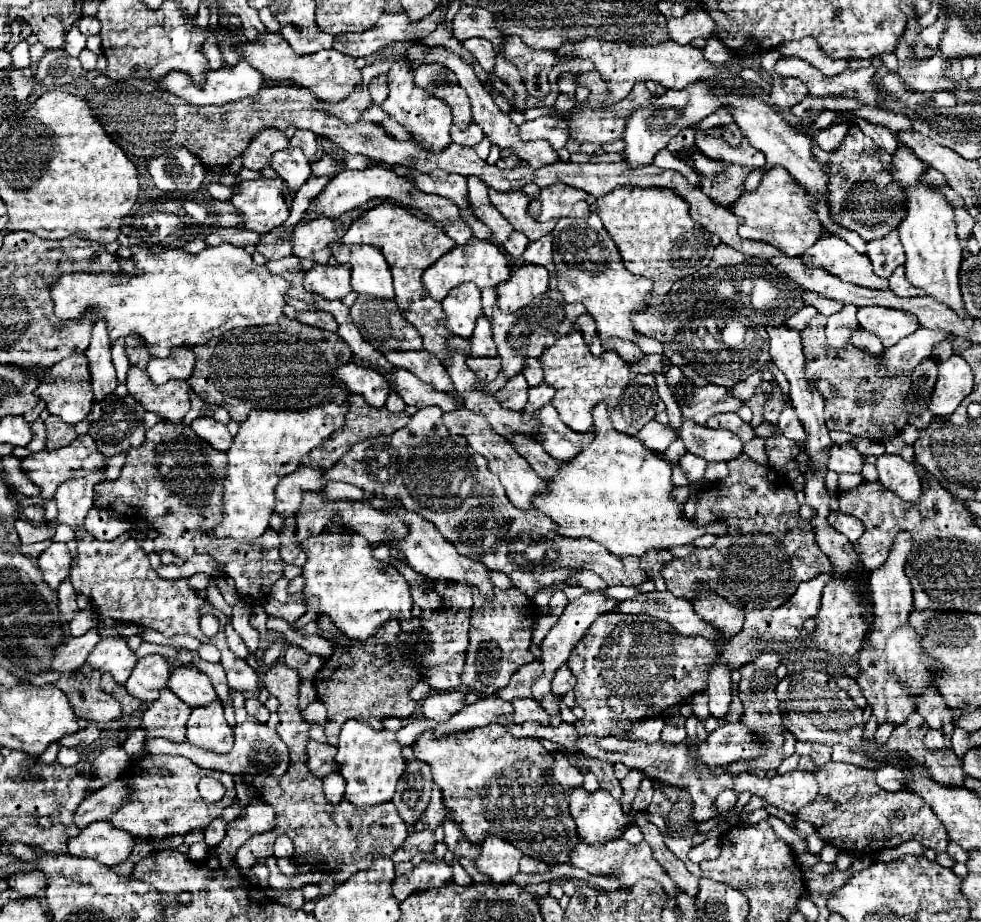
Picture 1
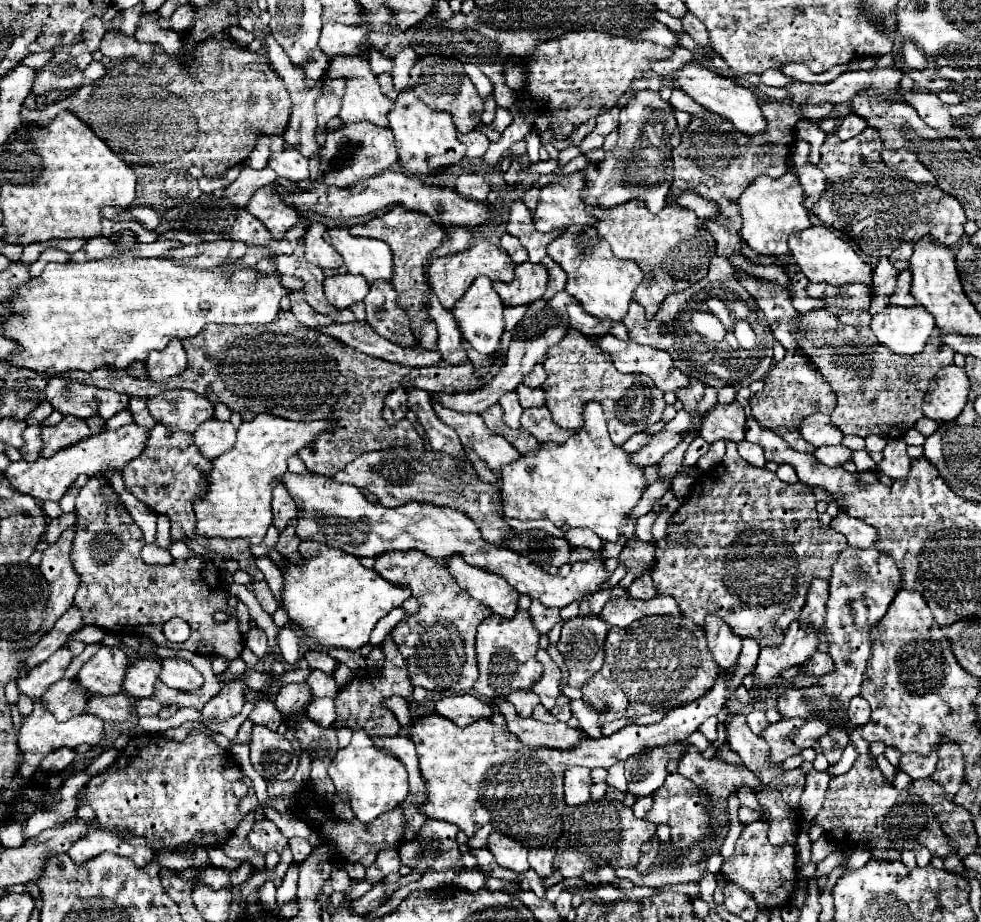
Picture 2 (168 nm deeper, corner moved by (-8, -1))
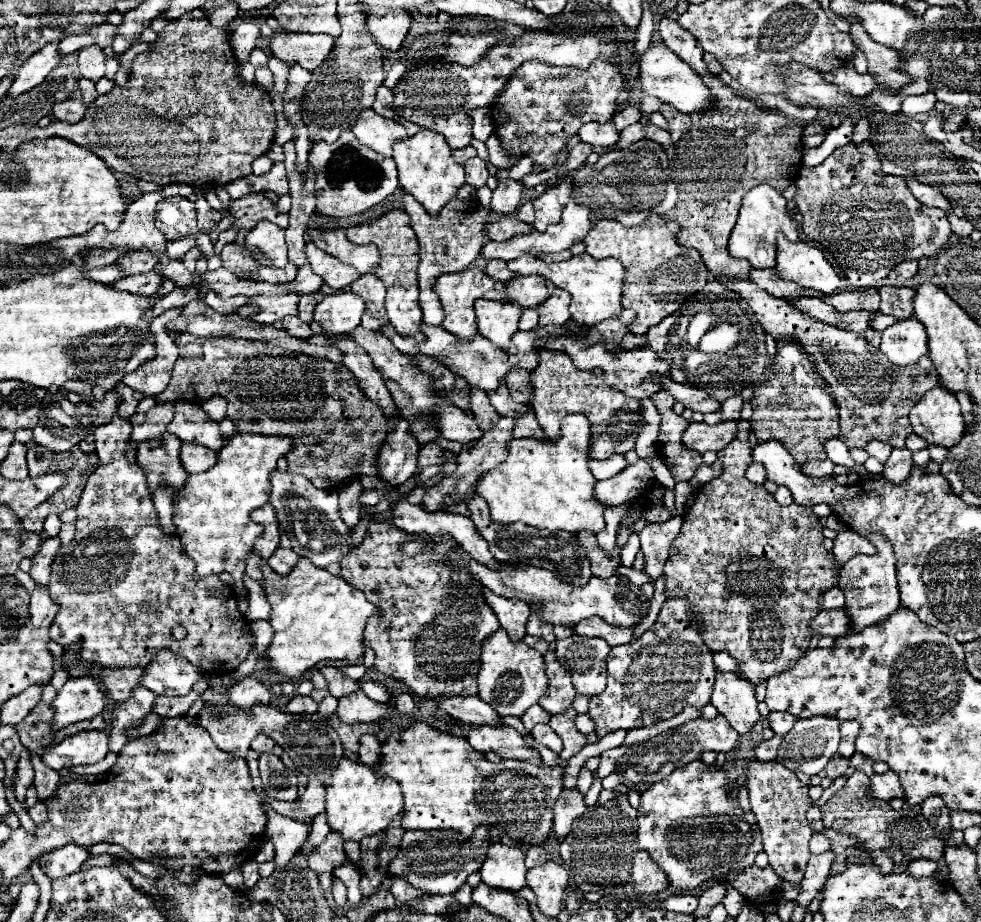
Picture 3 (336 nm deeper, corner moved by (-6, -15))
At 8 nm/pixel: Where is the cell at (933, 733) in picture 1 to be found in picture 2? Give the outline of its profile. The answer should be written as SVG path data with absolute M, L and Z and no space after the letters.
M934 752L934 754L926 756L926 758L922 758L918 754L902 754L898 770L906 772L914 780L928 778L936 768L936 760L938 760L938 752Z

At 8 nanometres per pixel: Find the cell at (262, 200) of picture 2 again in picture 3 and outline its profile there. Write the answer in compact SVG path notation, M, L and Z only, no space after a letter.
M260 222L246 234L246 246L260 250L274 266L288 264L288 246L284 242L284 228L272 222Z

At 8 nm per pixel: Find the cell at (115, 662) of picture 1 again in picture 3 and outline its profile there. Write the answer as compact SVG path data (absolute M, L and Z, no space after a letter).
M80 676L70 678L52 702L54 730L60 730L72 722L88 720L102 714L108 704L108 694L100 688L100 678Z

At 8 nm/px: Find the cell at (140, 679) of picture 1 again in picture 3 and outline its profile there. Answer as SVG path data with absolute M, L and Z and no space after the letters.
M124 668L124 670L102 670L100 678L104 682L104 690L112 696L114 702L126 702L132 698L134 688L140 684L144 670L140 668Z

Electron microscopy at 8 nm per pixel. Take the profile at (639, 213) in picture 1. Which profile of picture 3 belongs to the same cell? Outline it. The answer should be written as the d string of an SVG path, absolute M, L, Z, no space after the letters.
M650 216L644 224L632 226L632 228L622 226L618 220L596 220L594 226L592 226L592 230L584 238L586 252L590 256L594 256L596 260L602 260L602 258L608 258L608 256L618 258L624 264L624 268L626 268L626 286L624 286L622 306L624 308L632 308L638 314L636 320L630 326L630 332L632 334L644 334L650 326L662 322L666 316L670 316L672 312L676 312L680 308L680 300L678 300L680 296L696 294L708 282L708 276L710 274L708 274L706 264L702 262L702 256L696 250L688 250L688 248L684 248L684 246L680 246L676 242L678 230L680 230L680 226L676 222L666 222L660 216Z

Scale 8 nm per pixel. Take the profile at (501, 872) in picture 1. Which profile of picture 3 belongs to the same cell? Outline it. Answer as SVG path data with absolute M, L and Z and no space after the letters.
M492 842L488 846L486 860L480 868L482 882L494 888L504 890L520 890L526 886L526 866L524 866L524 850L506 846L500 842Z

